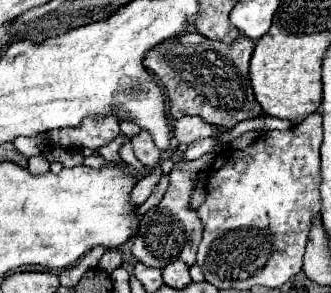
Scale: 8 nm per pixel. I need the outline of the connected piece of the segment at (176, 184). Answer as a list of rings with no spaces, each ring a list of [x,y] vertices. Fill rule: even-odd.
[[[205,154],[203,157],[187,161],[181,160],[177,162],[175,170],[169,174],[171,176],[171,186],[165,194],[165,198],[149,212],[143,214],[141,220],[141,232],[135,238],[133,244],[133,256],[153,268],[165,268],[167,264],[171,264],[173,260],[181,260],[187,266],[195,264],[195,254],[197,254],[197,246],[201,242],[201,220],[195,216],[197,212],[189,208],[189,190],[193,190],[193,178],[201,168],[210,167],[215,161],[216,155]]]

